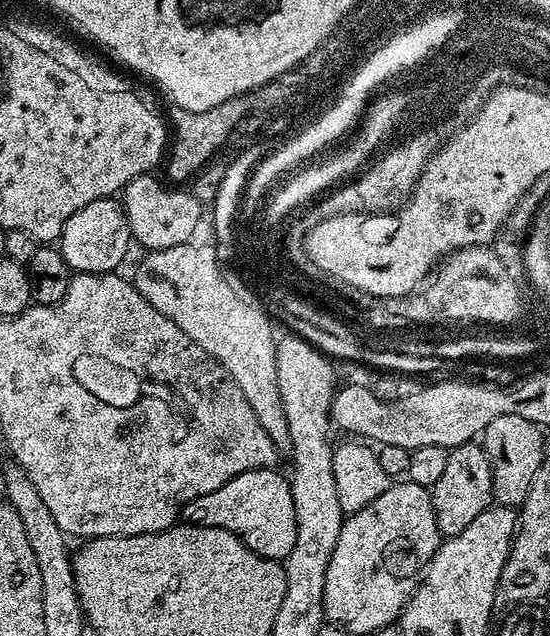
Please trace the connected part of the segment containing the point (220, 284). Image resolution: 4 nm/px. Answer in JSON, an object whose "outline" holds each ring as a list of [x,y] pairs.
{"outline":[[[184,242],[174,248],[147,251],[144,270],[148,274],[134,278],[136,290],[220,363],[221,370],[246,396],[246,404],[250,404],[254,416],[266,428],[266,436],[274,440],[277,451],[291,455],[290,424],[286,424],[286,408],[278,392],[277,335],[272,334],[267,316],[228,283],[227,276],[220,271],[222,262],[217,251],[211,245],[196,245]]]}

